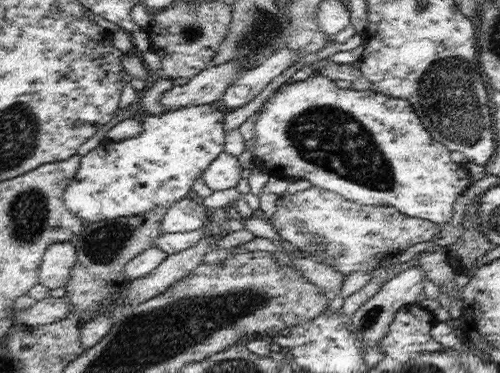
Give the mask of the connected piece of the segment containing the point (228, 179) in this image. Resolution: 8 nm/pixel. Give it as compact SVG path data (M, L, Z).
M224 152L208 166L202 178L211 190L226 190L226 188L234 188L245 174L238 158Z

